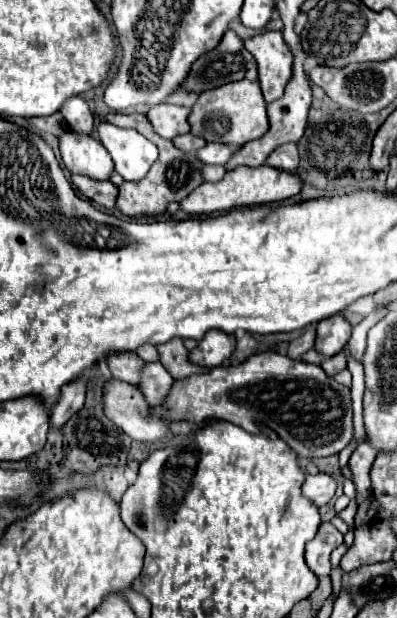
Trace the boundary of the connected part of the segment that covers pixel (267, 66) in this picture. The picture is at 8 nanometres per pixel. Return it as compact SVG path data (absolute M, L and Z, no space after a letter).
M266 31L244 39L244 47L258 63L258 81L266 103L284 95L284 85L292 77L292 53L282 39L280 31Z

